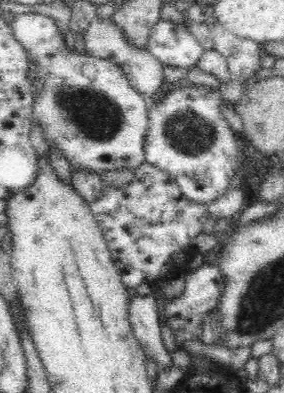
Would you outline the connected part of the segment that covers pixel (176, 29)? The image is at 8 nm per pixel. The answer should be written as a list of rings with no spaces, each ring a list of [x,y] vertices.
[[[161,19],[153,25],[145,48],[162,65],[187,69],[195,66],[204,52],[187,25]]]

